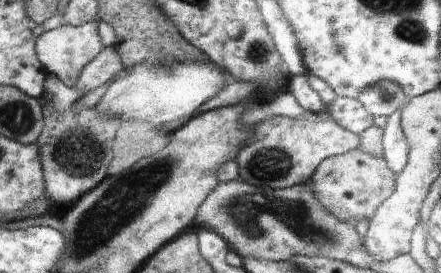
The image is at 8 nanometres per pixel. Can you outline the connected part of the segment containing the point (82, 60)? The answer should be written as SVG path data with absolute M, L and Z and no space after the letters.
M93 20L79 27L64 24L45 32L37 40L38 56L41 57L47 70L58 76L70 88L77 86L82 71L106 48L99 26L99 20Z

